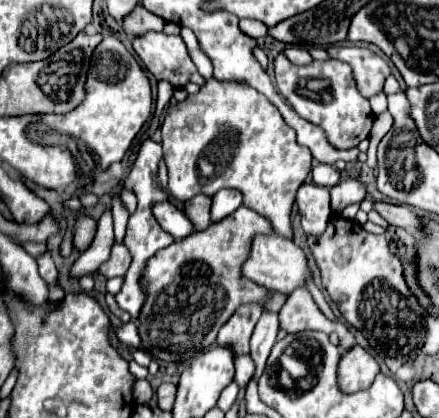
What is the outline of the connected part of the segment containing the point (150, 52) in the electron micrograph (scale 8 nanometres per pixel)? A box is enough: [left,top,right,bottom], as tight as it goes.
[134,33,206,89]

